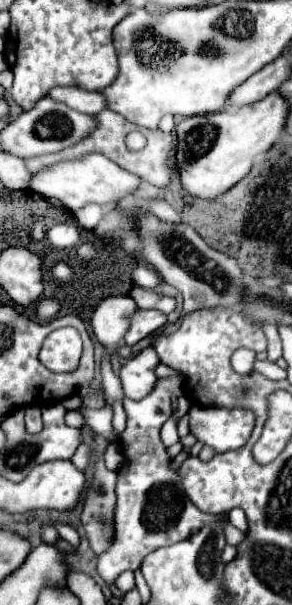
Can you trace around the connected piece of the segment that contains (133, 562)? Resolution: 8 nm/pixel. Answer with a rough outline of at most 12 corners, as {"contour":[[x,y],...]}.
{"contour":[[185,374],[157,378],[143,400],[125,398],[119,436],[117,536],[99,556],[111,586],[159,546],[223,524],[201,512],[159,438]]}

